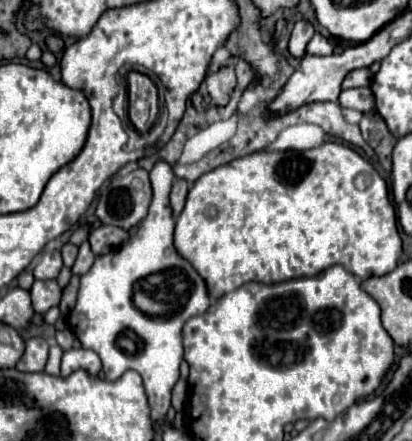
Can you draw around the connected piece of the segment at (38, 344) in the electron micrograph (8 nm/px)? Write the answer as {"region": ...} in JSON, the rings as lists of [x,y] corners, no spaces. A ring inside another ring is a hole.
{"region":[[[30,338],[26,340],[26,352],[16,364],[20,372],[44,372],[48,362],[48,342],[44,338]]]}

